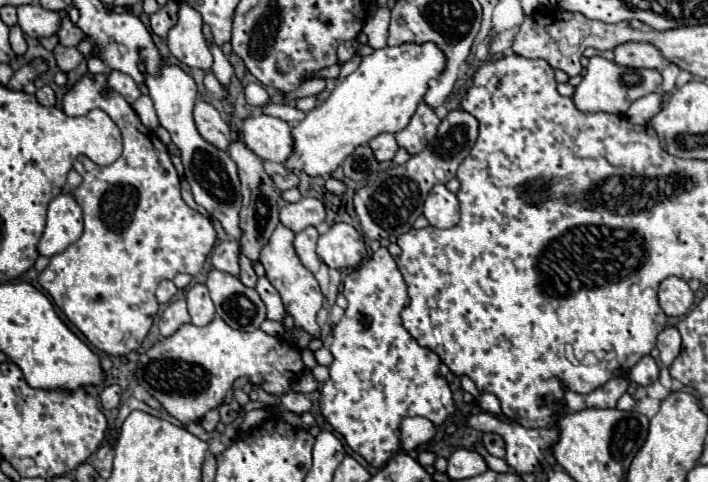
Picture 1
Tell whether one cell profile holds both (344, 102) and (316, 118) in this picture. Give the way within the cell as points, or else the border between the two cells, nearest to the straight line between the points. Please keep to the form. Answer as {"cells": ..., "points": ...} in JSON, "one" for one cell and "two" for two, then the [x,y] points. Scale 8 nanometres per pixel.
{"cells":"one","points":[[333,114]]}

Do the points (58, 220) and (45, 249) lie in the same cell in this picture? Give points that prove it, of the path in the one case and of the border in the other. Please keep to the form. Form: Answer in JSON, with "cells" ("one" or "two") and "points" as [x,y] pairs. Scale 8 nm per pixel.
{"cells":"one","points":[[53,247]]}

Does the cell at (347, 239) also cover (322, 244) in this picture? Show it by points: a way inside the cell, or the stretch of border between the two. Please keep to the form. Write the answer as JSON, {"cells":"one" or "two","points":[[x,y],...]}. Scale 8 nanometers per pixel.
{"cells":"one","points":[[334,237]]}

